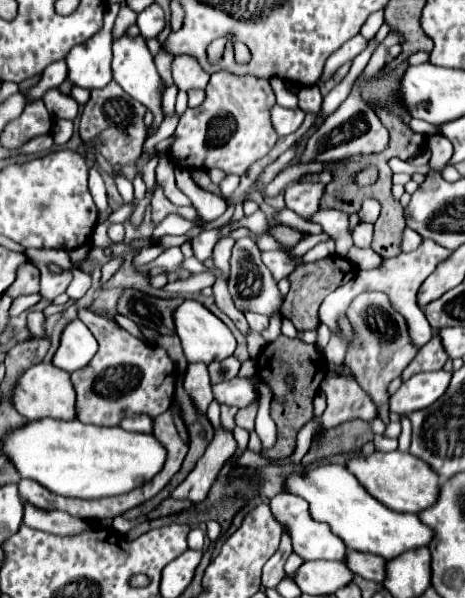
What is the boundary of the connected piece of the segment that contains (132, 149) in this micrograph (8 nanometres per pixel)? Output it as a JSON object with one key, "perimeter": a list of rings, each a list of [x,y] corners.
{"perimeter":[[[111,81],[107,87],[91,91],[91,97],[81,113],[81,127],[79,127],[81,139],[97,153],[101,153],[109,161],[109,165],[119,165],[121,167],[119,173],[129,181],[137,177],[135,165],[141,155],[143,141],[147,137],[147,127],[143,123],[145,111],[147,109],[139,101],[135,101],[115,81]]]}

